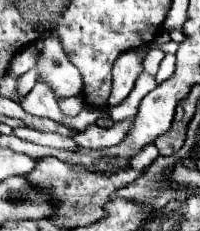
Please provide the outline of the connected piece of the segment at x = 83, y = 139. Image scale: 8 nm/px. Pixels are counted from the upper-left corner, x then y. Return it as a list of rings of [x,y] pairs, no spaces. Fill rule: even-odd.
[[[134,118],[116,122],[112,128],[100,128],[100,126],[88,126],[84,132],[74,134],[72,140],[82,148],[110,148],[116,146],[124,136],[128,126],[134,122]]]

